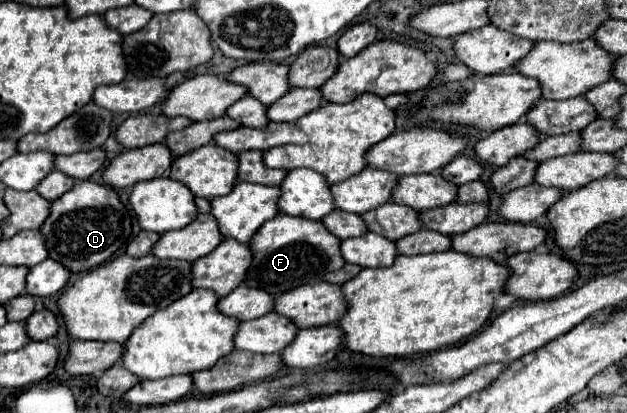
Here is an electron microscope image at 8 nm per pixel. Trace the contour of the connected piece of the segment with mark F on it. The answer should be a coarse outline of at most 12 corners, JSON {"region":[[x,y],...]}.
{"region":[[277,214],[251,238],[243,286],[275,296],[339,270],[337,236]]}

